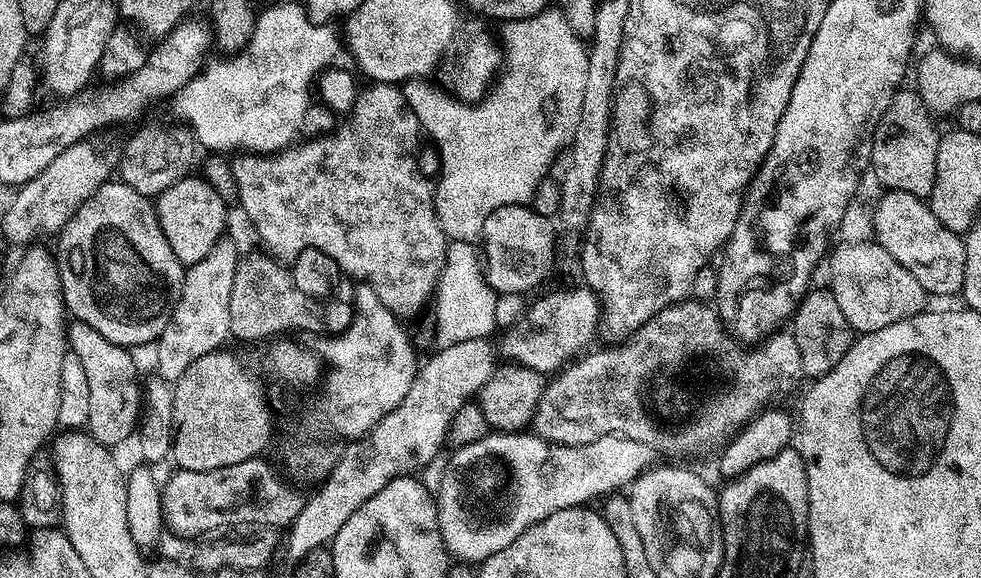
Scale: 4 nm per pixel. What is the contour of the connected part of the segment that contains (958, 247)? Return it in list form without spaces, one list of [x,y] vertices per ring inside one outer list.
[[[888,190],[883,194],[885,196],[877,202],[876,209],[873,207],[870,212],[875,243],[884,247],[899,264],[906,266],[906,270],[910,270],[910,274],[918,278],[925,293],[932,295],[933,292],[936,296],[952,296],[956,292],[957,295],[964,287],[963,239],[957,233],[946,230],[946,226],[942,226],[942,222],[934,218],[932,209],[921,197],[895,190]]]

